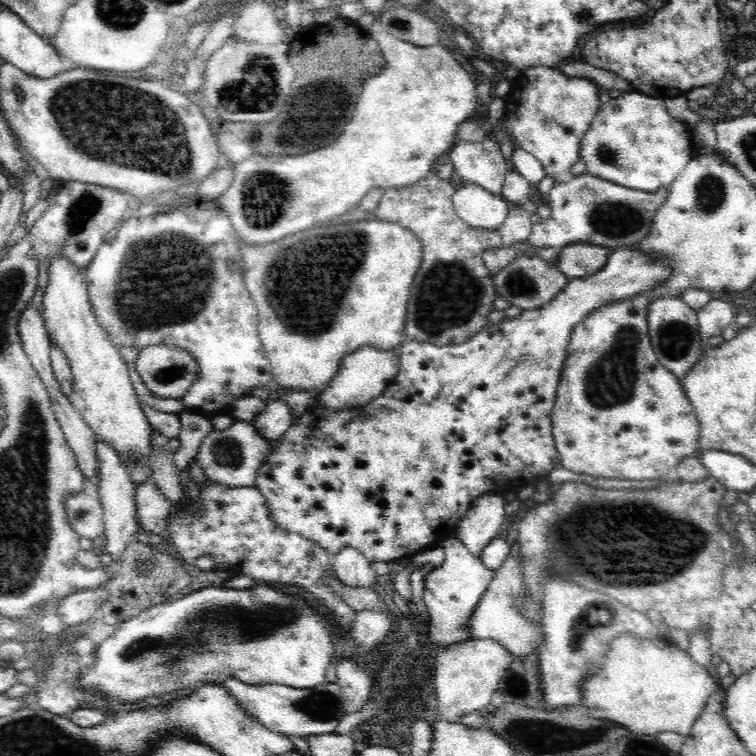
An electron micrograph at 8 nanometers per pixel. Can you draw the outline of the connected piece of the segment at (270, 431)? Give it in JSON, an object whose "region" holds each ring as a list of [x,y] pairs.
{"region":[[[270,402],[268,406],[256,417],[253,425],[265,439],[276,441],[286,434],[292,426],[292,409],[282,402]]]}

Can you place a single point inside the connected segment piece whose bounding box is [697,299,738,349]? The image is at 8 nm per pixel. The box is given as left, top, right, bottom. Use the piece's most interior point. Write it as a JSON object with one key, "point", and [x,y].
{"point":[718,314]}

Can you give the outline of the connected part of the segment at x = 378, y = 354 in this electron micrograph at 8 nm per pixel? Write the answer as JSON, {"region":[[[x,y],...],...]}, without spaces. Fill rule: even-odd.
{"region":[[[362,347],[344,356],[336,376],[329,386],[317,397],[324,407],[332,410],[354,409],[365,406],[370,401],[381,396],[389,384],[396,380],[400,370],[398,348],[384,350],[376,347]]]}

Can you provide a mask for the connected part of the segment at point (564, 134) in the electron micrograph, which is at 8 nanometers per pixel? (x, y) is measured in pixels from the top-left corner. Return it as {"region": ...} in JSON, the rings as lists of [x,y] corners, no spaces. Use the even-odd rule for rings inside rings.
{"region":[[[535,66],[527,68],[525,71],[520,73],[520,76],[513,81],[511,86],[511,91],[504,99],[505,102],[505,119],[508,119],[508,123],[510,123],[510,128],[512,129],[512,134],[514,135],[514,139],[518,141],[518,146],[523,150],[526,150],[529,154],[532,154],[535,158],[538,158],[540,162],[543,164],[544,171],[549,178],[553,178],[556,184],[562,184],[563,182],[568,181],[572,176],[569,172],[571,166],[580,161],[580,144],[582,144],[582,140],[584,136],[586,136],[588,132],[588,128],[590,128],[590,124],[592,124],[592,120],[594,120],[594,116],[596,116],[596,112],[600,109],[602,101],[605,98],[600,95],[600,88],[596,88],[595,81],[590,80],[586,77],[570,77],[566,75],[561,68],[557,66],[554,67],[545,67],[545,66]]]}

